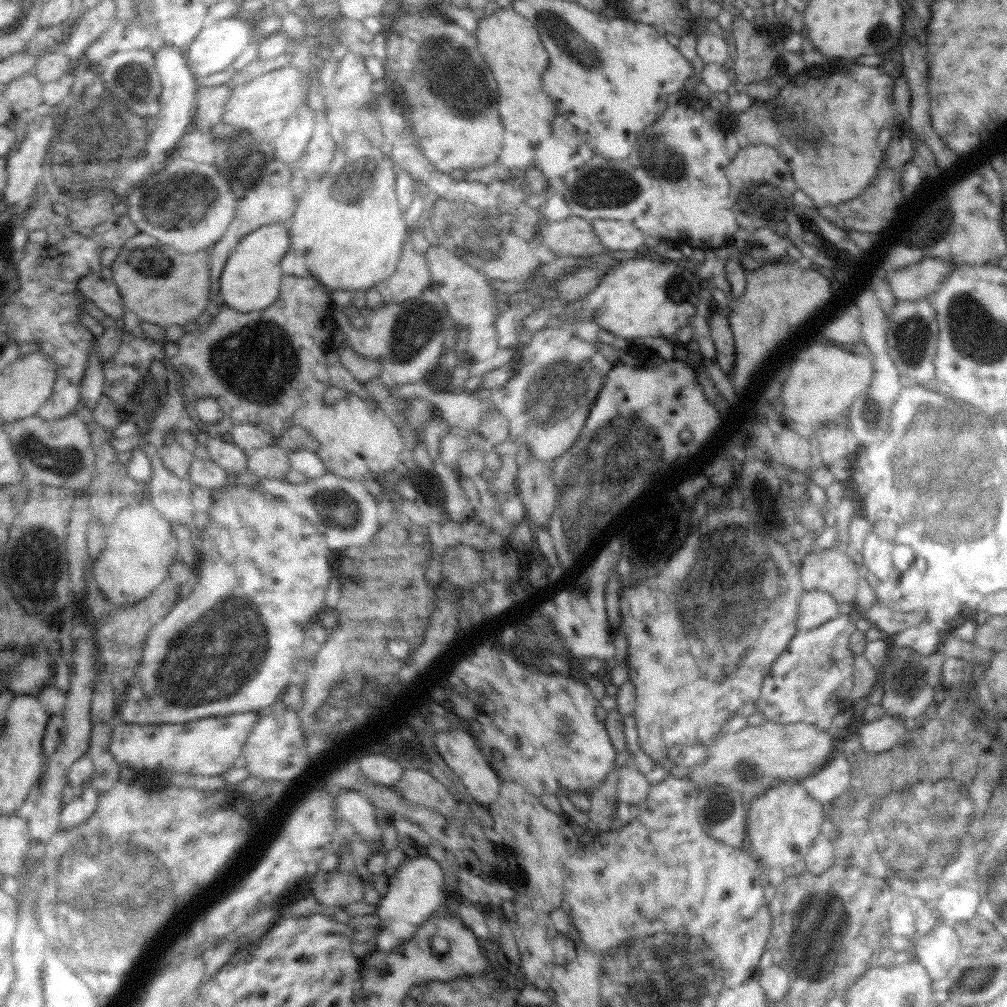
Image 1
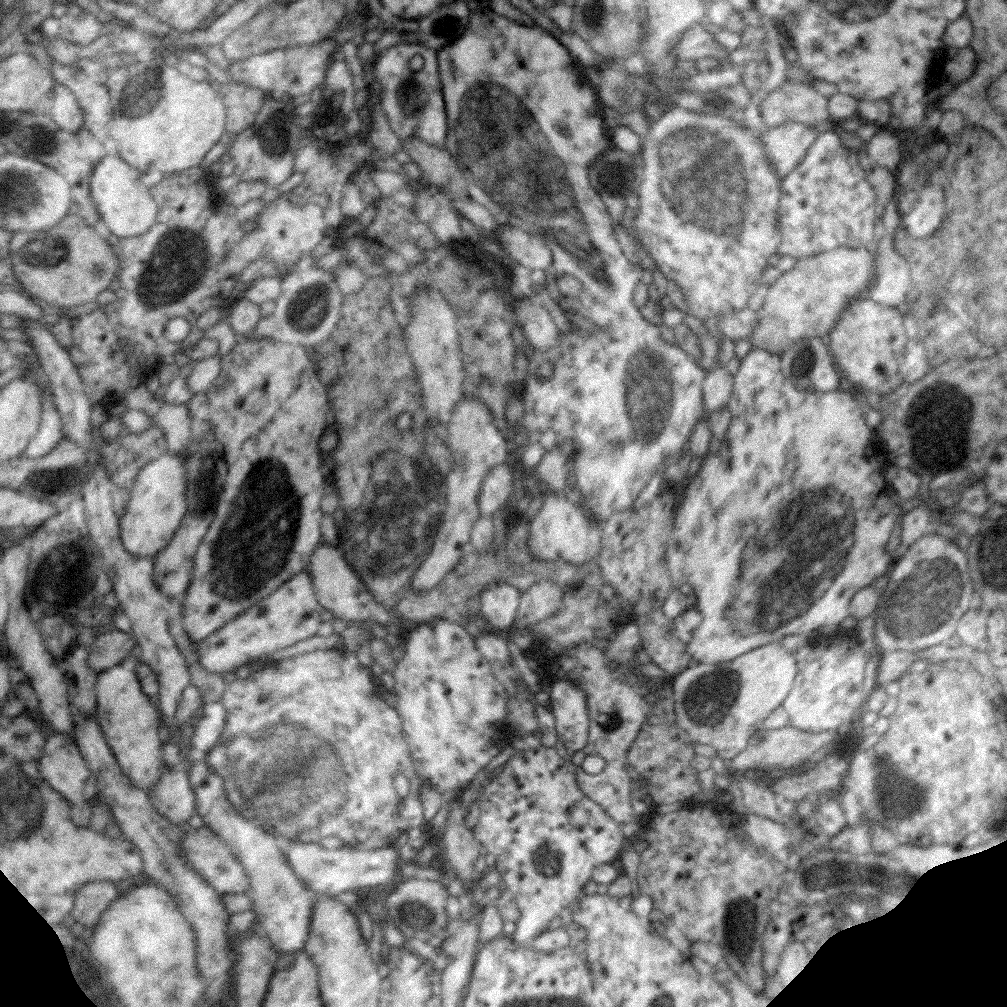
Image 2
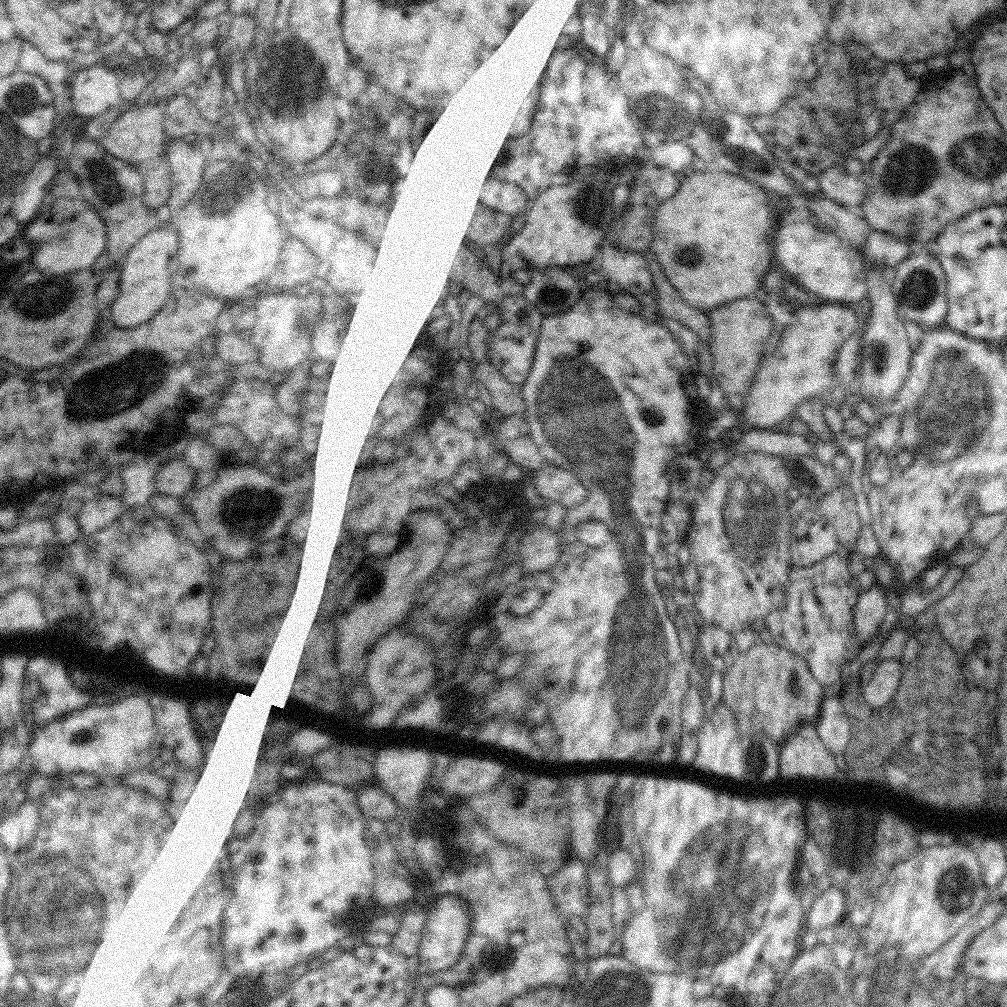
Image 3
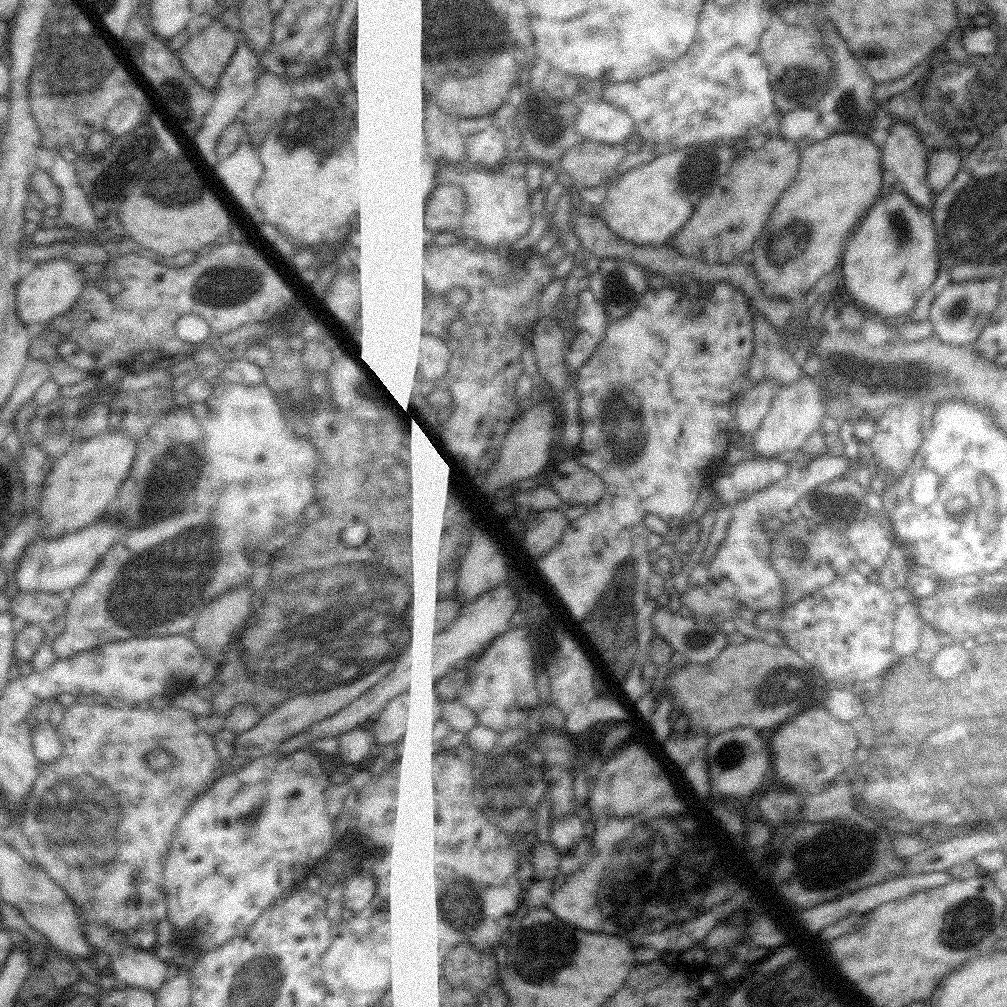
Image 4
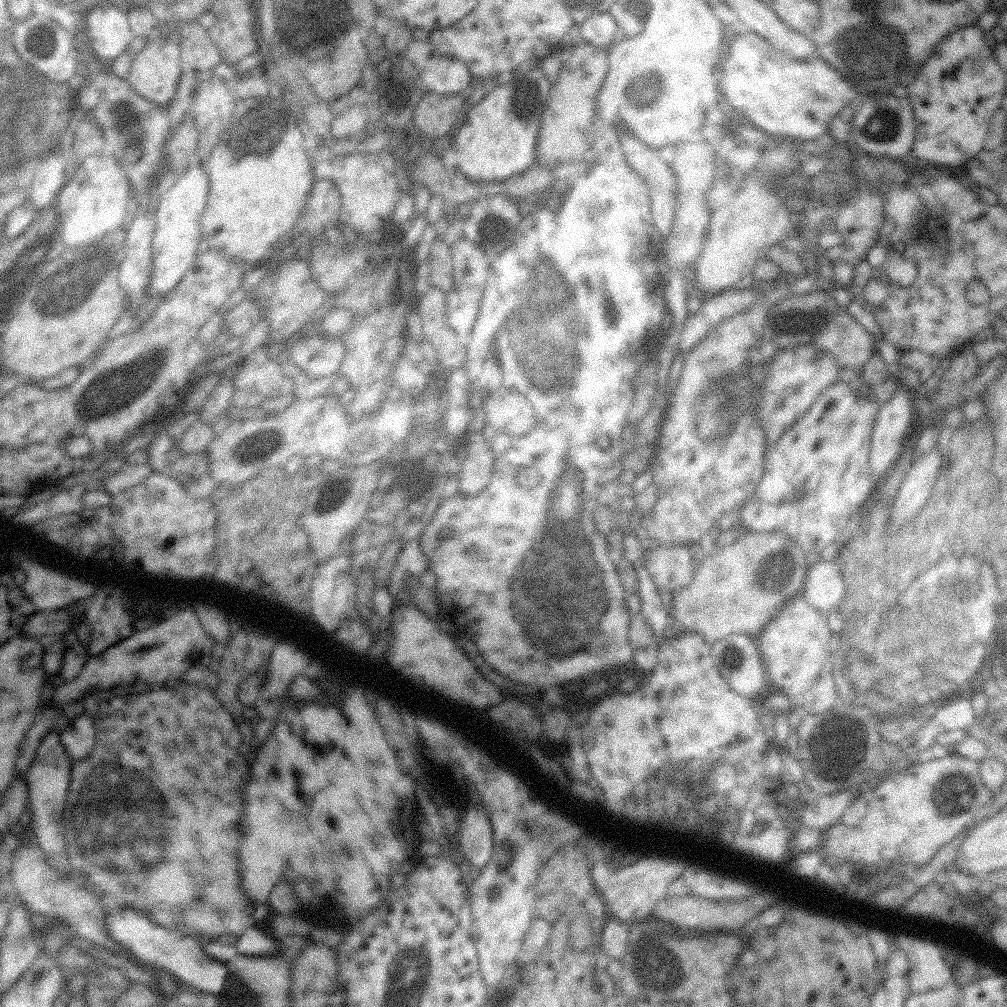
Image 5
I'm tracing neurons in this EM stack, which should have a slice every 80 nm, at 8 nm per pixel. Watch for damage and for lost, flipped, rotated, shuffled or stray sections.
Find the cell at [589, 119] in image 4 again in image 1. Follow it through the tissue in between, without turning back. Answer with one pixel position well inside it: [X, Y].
[617, 235]

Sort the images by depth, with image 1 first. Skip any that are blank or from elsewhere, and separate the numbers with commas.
1, 2, 3, 5, 4

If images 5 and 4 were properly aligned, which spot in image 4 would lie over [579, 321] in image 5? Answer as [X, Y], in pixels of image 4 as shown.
[656, 433]

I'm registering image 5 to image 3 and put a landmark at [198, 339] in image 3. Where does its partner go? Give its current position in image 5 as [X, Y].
[217, 313]

